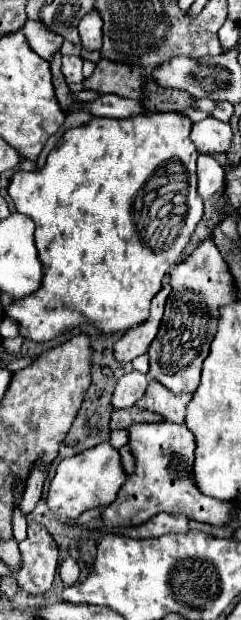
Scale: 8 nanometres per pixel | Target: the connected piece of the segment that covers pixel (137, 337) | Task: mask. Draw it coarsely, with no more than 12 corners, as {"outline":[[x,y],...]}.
{"outline":[[171,287],[151,301],[149,321],[129,329],[115,345],[113,357],[121,363],[147,353],[159,331],[163,307]]}

